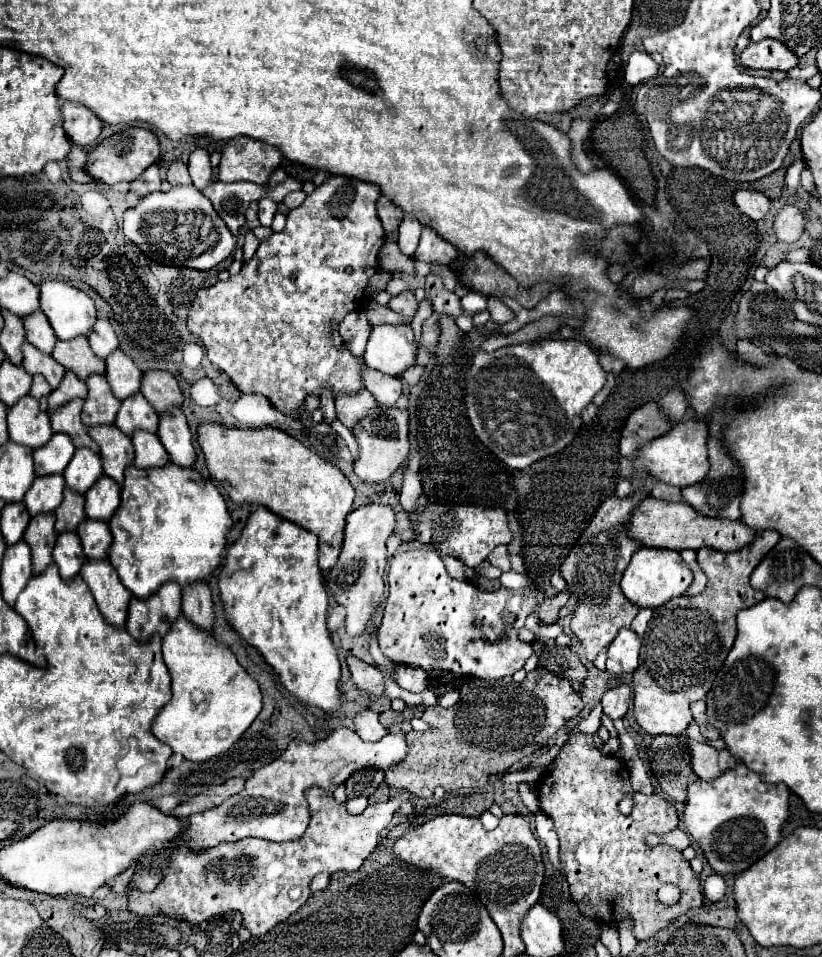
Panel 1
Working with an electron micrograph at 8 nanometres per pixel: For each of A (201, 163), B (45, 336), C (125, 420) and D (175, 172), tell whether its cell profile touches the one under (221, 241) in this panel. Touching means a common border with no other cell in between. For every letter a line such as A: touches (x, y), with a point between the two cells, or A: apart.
A: touches (196, 187)
B: apart
C: apart
D: touches (182, 184)

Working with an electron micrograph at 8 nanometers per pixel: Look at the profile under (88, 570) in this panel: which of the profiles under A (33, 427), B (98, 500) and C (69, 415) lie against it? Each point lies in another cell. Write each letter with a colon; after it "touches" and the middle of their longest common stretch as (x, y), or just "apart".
A: apart
B: apart
C: apart

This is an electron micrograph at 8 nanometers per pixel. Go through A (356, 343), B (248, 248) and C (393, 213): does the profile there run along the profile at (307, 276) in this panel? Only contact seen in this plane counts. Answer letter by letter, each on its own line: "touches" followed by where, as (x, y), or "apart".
A: touches (344, 339)
B: touches (253, 254)
C: touches (378, 217)

